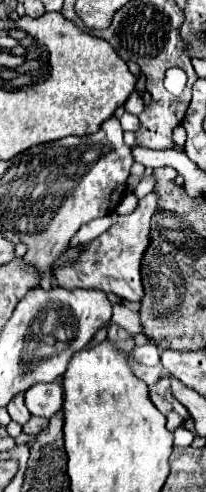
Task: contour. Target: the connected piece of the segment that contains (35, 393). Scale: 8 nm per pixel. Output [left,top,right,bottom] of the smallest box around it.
[25,384,63,418]

